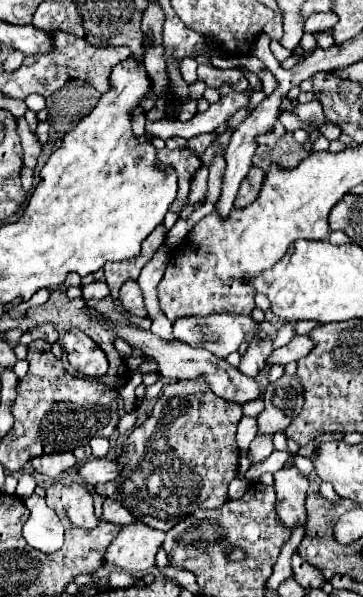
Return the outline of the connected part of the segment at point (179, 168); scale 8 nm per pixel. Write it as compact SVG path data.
M188 147L182 149L158 149L158 161L172 167L178 175L178 199L172 203L172 211L174 213L182 213L182 209L188 203L188 193L190 193L190 181L196 175L196 171L202 167L198 155L194 151L190 151Z

